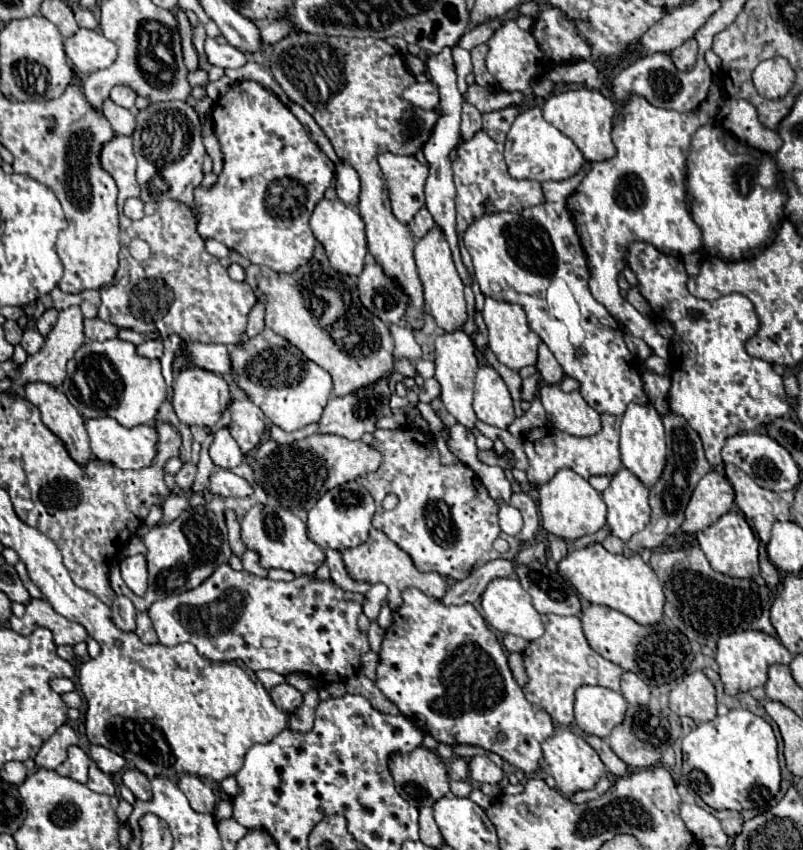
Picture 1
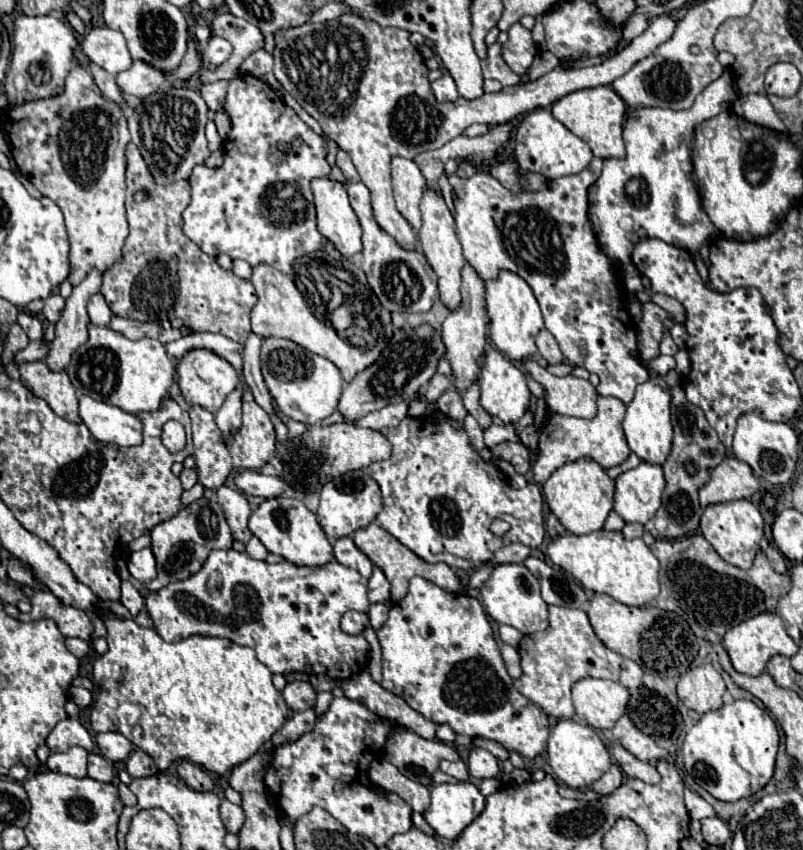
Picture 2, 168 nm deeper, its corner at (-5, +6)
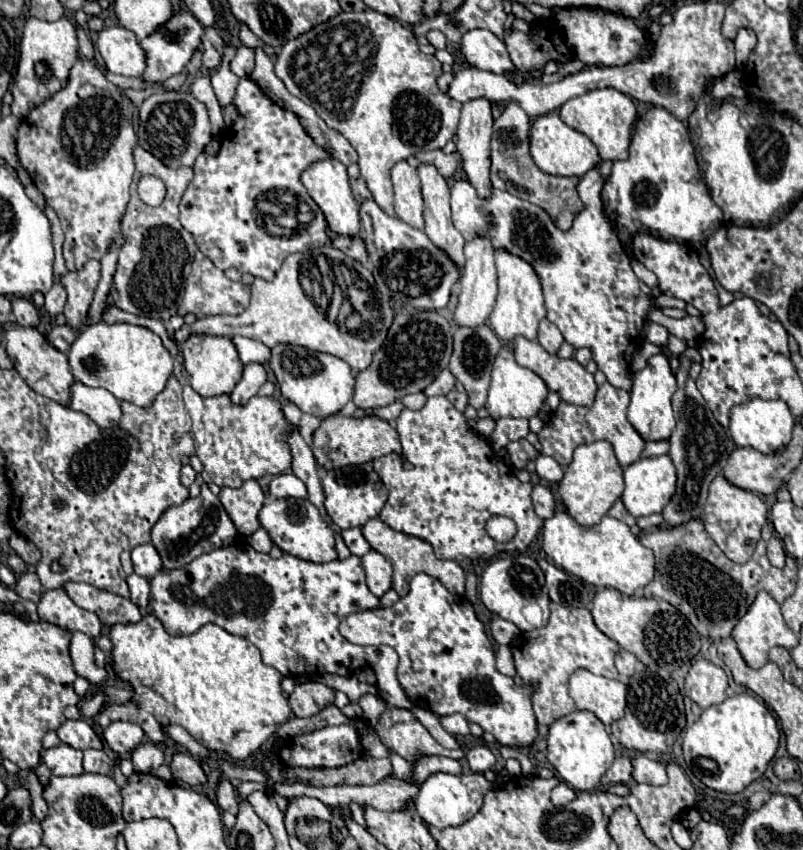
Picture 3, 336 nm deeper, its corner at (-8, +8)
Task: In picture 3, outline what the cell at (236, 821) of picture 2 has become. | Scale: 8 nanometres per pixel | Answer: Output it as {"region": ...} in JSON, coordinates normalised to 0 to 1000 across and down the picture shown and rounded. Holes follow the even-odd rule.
{"region":[[[278,915],[273,920],[273,927],[270,927],[270,946],[275,953],[280,955],[288,955],[288,958],[295,958],[295,951],[298,951],[298,939],[295,939],[295,932],[293,932],[293,925]]]}

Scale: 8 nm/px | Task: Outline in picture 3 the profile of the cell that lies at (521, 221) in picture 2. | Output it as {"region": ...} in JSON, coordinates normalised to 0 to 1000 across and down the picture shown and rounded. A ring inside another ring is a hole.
{"region":[[[741,198],[724,209],[719,226],[729,245],[719,252],[709,273],[696,271],[676,245],[634,226],[614,221],[614,231],[599,235],[582,212],[564,216],[562,249],[564,264],[579,282],[604,275],[616,292],[629,292],[656,306],[674,327],[681,374],[699,388],[704,402],[716,409],[733,407],[756,449],[783,459],[786,445],[781,438],[791,414],[786,395],[796,400],[798,384],[803,384],[808,367],[816,362],[816,353],[811,339],[788,322],[783,301],[766,278],[766,264],[751,249],[748,221],[751,209]]]}

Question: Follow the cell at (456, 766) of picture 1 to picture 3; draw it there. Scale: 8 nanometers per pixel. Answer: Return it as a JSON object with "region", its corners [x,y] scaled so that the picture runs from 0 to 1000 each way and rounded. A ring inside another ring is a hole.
{"region":[[[522,889],[514,896],[514,913],[512,920],[517,925],[522,925],[527,918],[532,918],[532,913],[542,911],[542,908],[557,908],[557,911],[574,911],[574,899],[564,892],[554,892],[554,889]]]}

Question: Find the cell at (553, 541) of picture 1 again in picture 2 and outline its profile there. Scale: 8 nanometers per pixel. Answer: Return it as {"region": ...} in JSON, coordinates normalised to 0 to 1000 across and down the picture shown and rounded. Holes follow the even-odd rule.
{"region":[[[687,602],[680,609],[680,626],[685,633],[692,633],[692,628],[705,628],[705,621],[697,616],[697,612]]]}

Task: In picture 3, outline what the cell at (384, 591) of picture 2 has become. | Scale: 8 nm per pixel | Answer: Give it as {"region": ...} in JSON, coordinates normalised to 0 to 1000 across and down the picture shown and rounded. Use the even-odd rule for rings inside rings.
{"region":[[[460,647],[452,656],[452,668],[455,668],[455,675],[457,675],[457,689],[460,694],[474,704],[484,692],[487,692],[487,680],[489,680],[489,668],[487,668],[487,661],[474,654],[469,647]]]}

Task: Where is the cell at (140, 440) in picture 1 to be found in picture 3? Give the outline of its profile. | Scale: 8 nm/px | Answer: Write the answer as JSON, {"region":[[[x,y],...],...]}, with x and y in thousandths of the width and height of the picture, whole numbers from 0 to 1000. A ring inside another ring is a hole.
{"region":[[[93,447],[88,452],[86,480],[108,487],[123,504],[138,504],[151,492],[148,471],[131,456],[113,456]]]}

